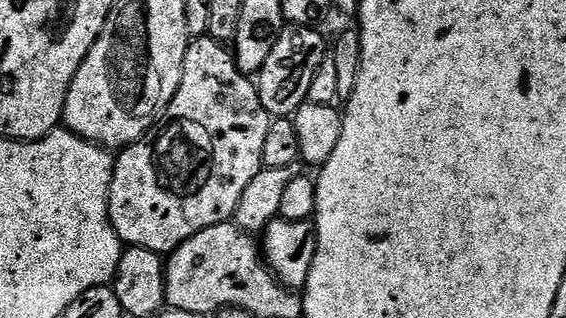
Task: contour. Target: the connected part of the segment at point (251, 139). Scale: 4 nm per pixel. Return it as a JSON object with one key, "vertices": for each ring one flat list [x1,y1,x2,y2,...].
{"vertices":[[208,34,190,38,189,48,183,57,181,80,175,97,166,105,163,114,149,132,138,143,132,143,130,147,124,148,113,161,113,180,109,190,109,220,122,244,142,247,165,257,183,241,195,237,195,233,203,233,203,229,211,229,211,225,230,222,237,214,239,197,243,197,243,189,247,189,247,185,251,185,251,180,263,170,263,141,267,137,270,118,267,109,263,109,263,101,259,101,256,82,240,71,232,50,222,40,213,39]]}

